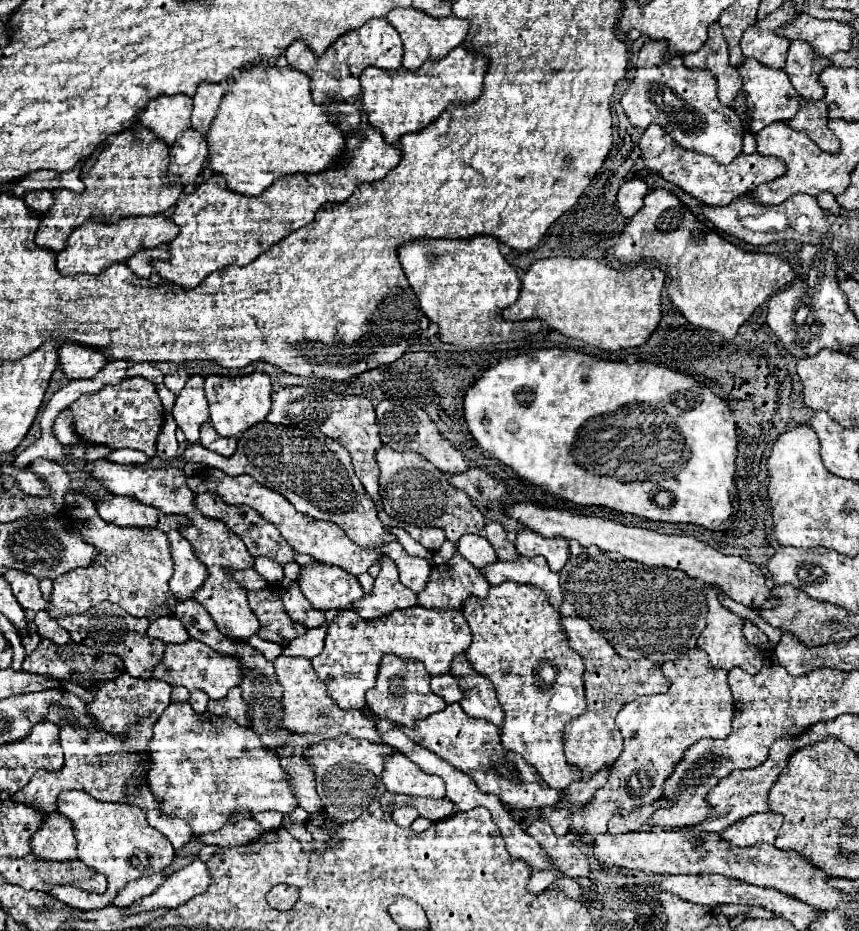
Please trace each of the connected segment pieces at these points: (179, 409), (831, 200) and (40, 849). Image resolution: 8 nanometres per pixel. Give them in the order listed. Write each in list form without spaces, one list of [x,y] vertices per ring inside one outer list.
[[[195,374],[175,400],[173,418],[189,442],[199,440],[199,428],[209,420],[209,404],[203,392],[203,376]]]
[[[821,192],[819,196],[817,196],[817,202],[819,202],[819,206],[823,206],[825,210],[829,210],[831,208],[831,212],[835,212],[835,214],[839,214],[839,204],[837,204],[837,200],[835,200],[835,196],[833,194],[829,194],[829,192]]]
[[[51,812],[39,832],[31,836],[31,854],[45,860],[75,860],[73,824],[61,812]]]

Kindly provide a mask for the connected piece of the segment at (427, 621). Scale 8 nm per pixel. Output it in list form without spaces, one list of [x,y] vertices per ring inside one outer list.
[[[415,606],[403,612],[393,612],[381,620],[363,620],[353,610],[343,610],[327,626],[325,648],[319,656],[311,658],[311,664],[325,684],[327,694],[343,710],[363,708],[365,692],[375,686],[377,666],[381,656],[397,654],[401,658],[413,658],[425,664],[433,676],[447,674],[457,654],[463,654],[471,644],[471,632],[461,610],[455,608],[423,608]]]

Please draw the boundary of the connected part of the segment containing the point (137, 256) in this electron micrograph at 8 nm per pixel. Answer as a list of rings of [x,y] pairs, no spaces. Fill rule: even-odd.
[[[157,246],[157,248],[141,248],[139,252],[135,252],[131,258],[127,258],[127,266],[141,278],[149,278],[151,272],[153,272],[153,266],[151,266],[151,260],[167,260],[169,258],[169,252],[167,252],[167,246]],[[147,266],[147,272],[143,270]]]

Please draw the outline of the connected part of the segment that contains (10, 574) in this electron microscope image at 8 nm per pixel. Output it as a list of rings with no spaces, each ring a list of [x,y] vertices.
[[[7,570],[3,574],[3,578],[11,584],[15,598],[19,600],[19,604],[25,610],[31,612],[39,612],[39,610],[47,610],[49,608],[49,600],[45,600],[39,592],[39,580],[27,572],[19,572],[19,570]]]

